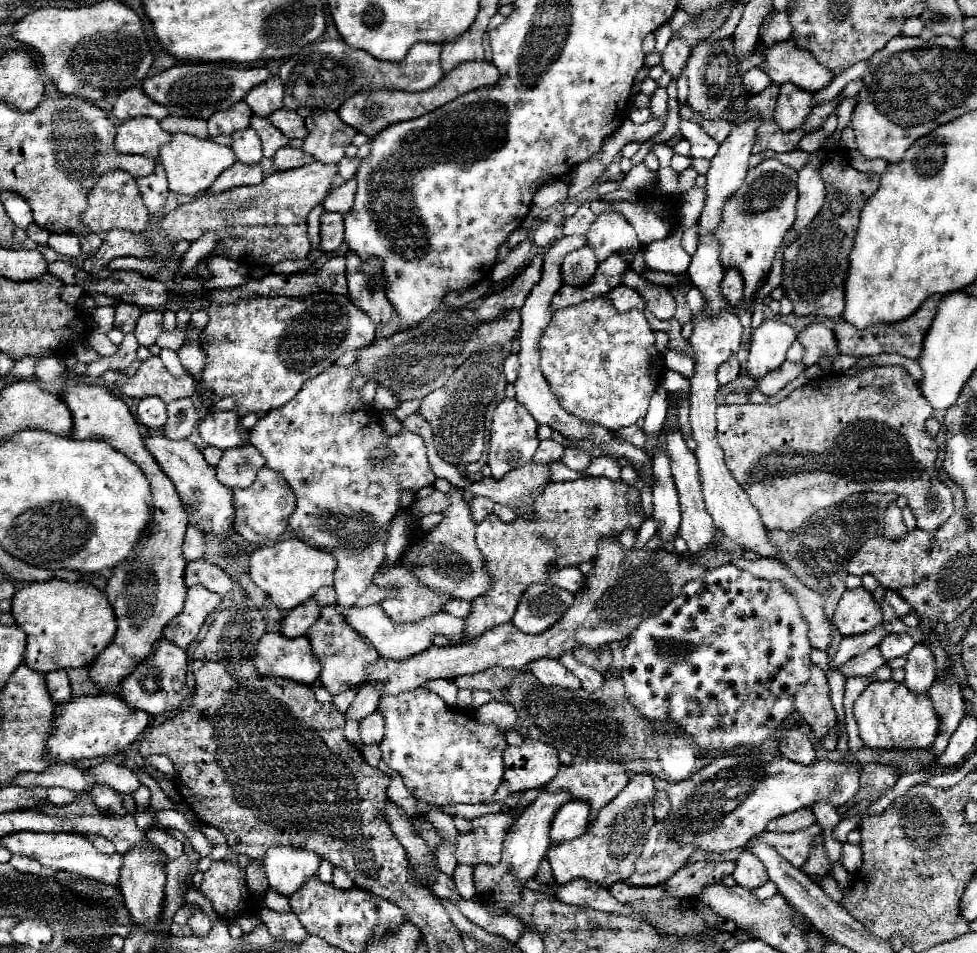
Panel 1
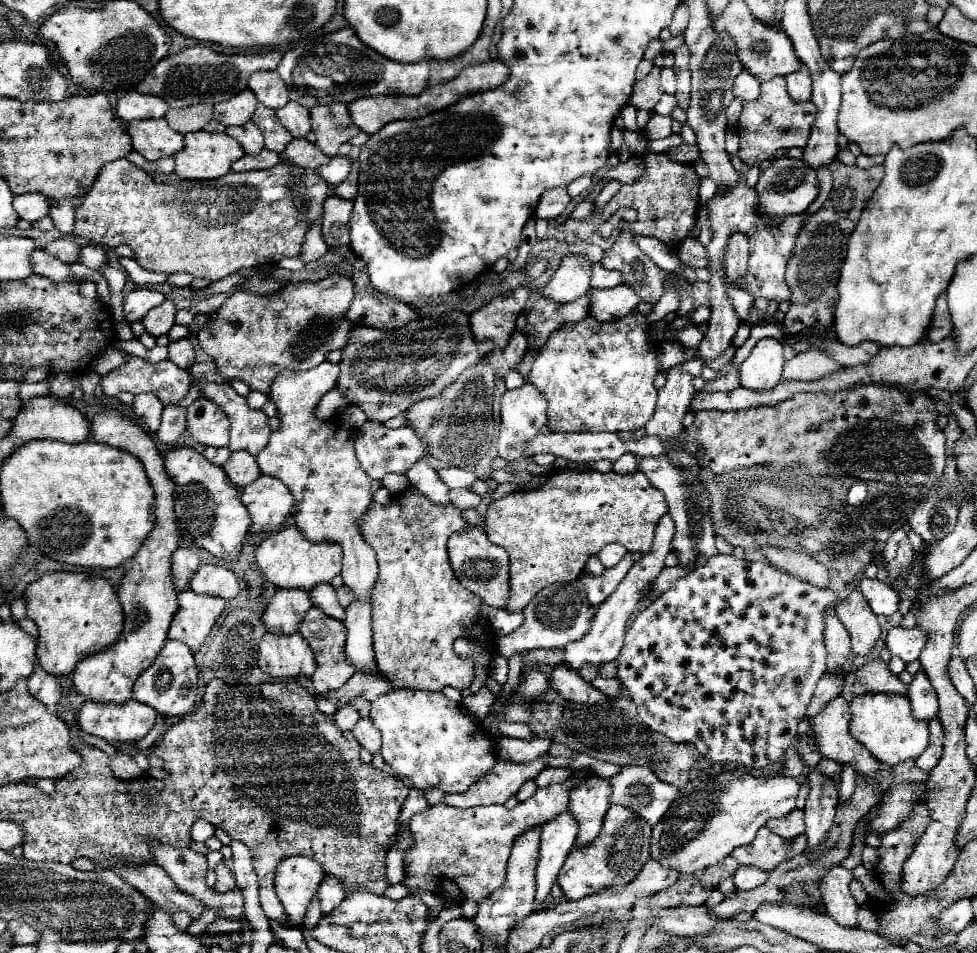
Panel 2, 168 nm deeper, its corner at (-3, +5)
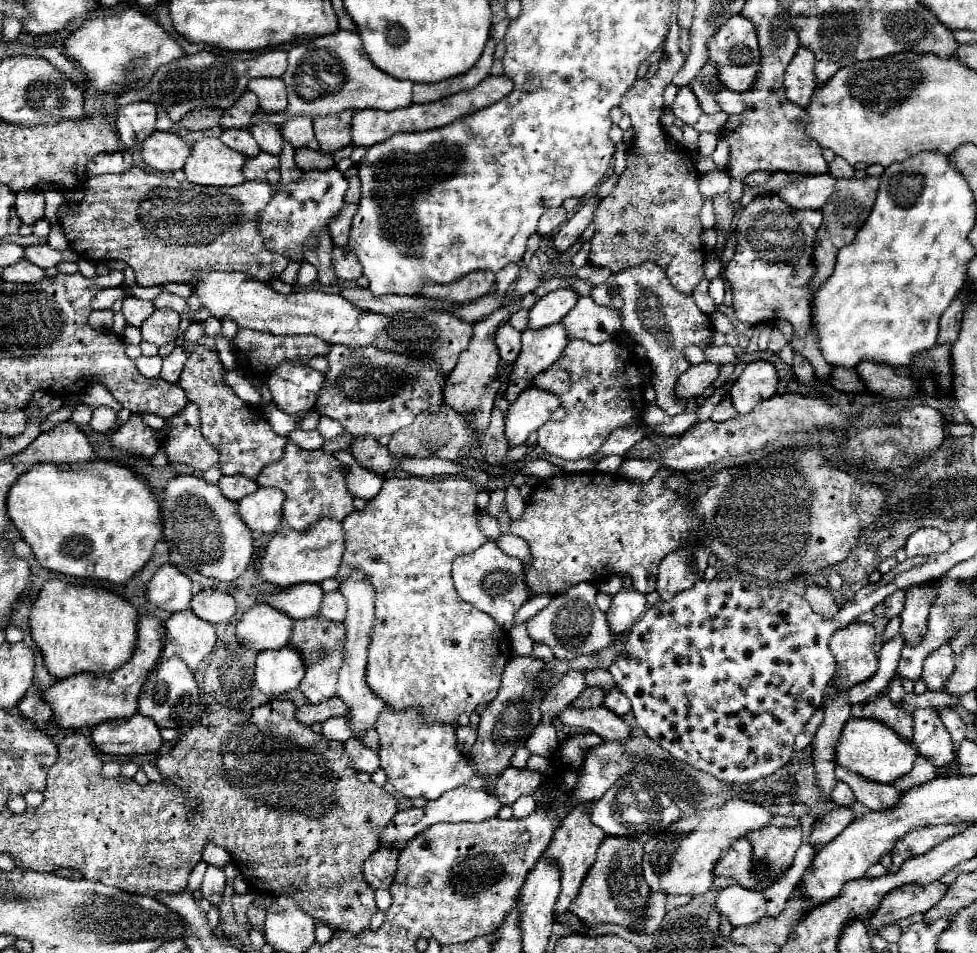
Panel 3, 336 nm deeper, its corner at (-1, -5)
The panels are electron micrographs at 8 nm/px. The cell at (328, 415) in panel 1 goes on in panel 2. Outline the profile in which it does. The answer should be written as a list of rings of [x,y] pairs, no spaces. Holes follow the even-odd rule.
[[[323,361],[321,365],[301,373],[279,373],[273,379],[269,397],[279,409],[281,427],[271,433],[269,445],[255,457],[263,475],[281,479],[293,499],[293,519],[297,529],[309,541],[335,541],[343,547],[343,583],[353,591],[355,601],[346,608],[343,623],[347,628],[345,657],[357,671],[375,673],[373,655],[373,631],[371,607],[373,585],[377,583],[377,557],[359,533],[359,517],[373,501],[373,493],[381,487],[381,481],[371,479],[355,457],[353,437],[355,431],[345,429],[339,419],[321,421],[315,417],[319,399],[335,387],[339,367]]]

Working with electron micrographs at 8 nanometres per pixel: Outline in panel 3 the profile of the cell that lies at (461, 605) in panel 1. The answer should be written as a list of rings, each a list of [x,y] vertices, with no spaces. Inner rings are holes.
[[[537,595],[537,597],[531,597],[531,601],[527,601],[527,603],[515,613],[513,625],[521,625],[521,623],[529,621],[529,619],[531,619],[535,613],[539,613],[549,601],[551,601],[551,595]]]

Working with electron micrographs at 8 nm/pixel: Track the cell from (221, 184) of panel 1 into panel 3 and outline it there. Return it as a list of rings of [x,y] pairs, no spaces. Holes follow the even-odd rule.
[[[261,153],[257,157],[247,159],[243,165],[243,177],[247,181],[259,179],[259,181],[269,181],[275,185],[279,181],[279,157]]]

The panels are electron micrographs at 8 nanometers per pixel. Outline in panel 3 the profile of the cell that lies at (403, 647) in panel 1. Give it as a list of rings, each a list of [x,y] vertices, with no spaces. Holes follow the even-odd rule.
[[[305,583],[303,587],[293,587],[291,591],[279,591],[263,599],[271,607],[291,615],[291,619],[307,619],[319,615],[323,589],[317,583]]]

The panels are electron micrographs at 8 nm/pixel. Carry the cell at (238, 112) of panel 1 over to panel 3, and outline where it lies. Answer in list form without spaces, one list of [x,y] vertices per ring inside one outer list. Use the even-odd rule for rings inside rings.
[[[245,91],[233,107],[223,111],[223,117],[219,119],[219,127],[221,129],[245,129],[249,127],[257,111],[259,111],[257,95],[251,91]]]

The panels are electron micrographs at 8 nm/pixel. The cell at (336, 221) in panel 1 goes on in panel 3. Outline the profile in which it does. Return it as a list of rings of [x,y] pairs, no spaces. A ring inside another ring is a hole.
[[[345,205],[335,219],[331,219],[329,223],[329,233],[331,233],[331,241],[335,247],[345,247],[347,239],[349,239],[349,231],[351,231],[351,221],[353,215],[357,211],[357,205]]]

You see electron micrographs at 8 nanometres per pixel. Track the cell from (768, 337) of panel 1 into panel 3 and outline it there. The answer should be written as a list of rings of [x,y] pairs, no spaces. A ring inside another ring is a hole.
[[[751,361],[745,365],[729,395],[739,413],[749,413],[757,403],[771,399],[777,393],[777,369],[769,361]]]

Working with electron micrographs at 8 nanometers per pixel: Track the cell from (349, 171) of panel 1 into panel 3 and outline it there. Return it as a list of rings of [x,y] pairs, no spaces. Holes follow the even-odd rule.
[[[333,167],[331,171],[323,171],[323,173],[321,171],[305,173],[299,181],[289,183],[287,189],[275,191],[271,203],[265,207],[263,213],[259,213],[259,223],[261,223],[259,229],[265,239],[267,249],[279,251],[287,255],[291,261],[293,259],[305,261],[303,247],[315,245],[315,239],[319,237],[321,229],[343,207],[345,191],[347,191],[347,179],[337,167]]]

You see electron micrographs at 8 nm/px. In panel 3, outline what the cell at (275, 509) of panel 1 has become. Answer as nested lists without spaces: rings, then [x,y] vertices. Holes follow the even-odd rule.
[[[259,487],[255,493],[243,497],[239,501],[241,519],[253,531],[275,533],[281,523],[281,509],[283,509],[285,495],[279,489]]]

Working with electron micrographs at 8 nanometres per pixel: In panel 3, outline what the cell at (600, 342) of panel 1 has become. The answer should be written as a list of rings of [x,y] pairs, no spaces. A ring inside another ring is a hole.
[[[571,339],[567,343],[567,351],[543,373],[535,375],[533,385],[539,389],[545,389],[553,395],[559,397],[561,407],[565,409],[565,417],[561,421],[547,421],[545,425],[539,427],[537,435],[541,447],[547,447],[549,455],[561,457],[561,459],[585,459],[597,453],[597,449],[605,443],[605,439],[623,427],[631,427],[635,419],[639,419],[643,411],[643,379],[641,379],[641,367],[639,361],[635,363],[635,355],[631,351],[623,351],[623,347],[617,341],[605,341],[599,345]]]

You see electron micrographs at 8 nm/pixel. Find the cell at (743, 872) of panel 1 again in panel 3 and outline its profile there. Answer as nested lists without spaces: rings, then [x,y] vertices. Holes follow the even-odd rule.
[[[731,885],[723,889],[717,897],[717,913],[727,915],[731,925],[749,925],[765,915],[767,901],[761,893],[745,889],[741,885]]]

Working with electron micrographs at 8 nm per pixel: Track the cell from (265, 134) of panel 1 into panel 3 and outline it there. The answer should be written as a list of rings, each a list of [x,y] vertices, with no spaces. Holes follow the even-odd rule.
[[[259,121],[259,123],[251,125],[249,131],[251,131],[251,135],[255,137],[255,141],[259,143],[259,147],[265,153],[281,155],[281,151],[283,151],[283,139],[281,139],[281,133],[279,133],[277,125],[267,123],[267,121]]]

